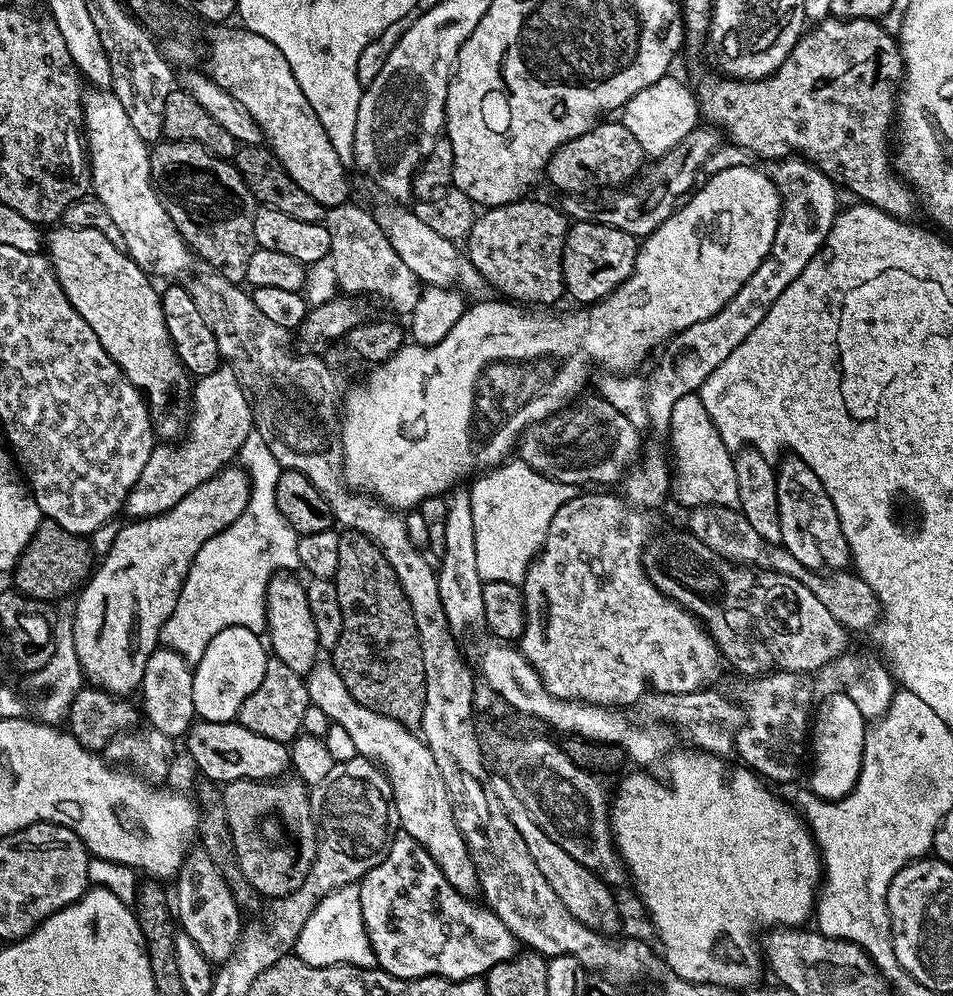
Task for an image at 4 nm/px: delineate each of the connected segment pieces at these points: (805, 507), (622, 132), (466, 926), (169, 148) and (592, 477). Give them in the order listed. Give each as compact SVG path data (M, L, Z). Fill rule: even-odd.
M794 454L785 457L781 464L775 465L778 518L782 522L780 544L812 572L823 573L827 570L833 573L847 569L852 551L848 548L846 534L842 534L838 510L834 510L834 502L830 494L826 494L826 486L822 486L818 474L810 470L802 458Z
M612 122L595 124L586 134L566 142L552 155L548 163L546 176L549 181L552 179L554 187L561 188L561 193L584 194L589 191L587 188L600 190L605 186L623 186L640 175L646 164L646 157L642 146L638 146L638 141L634 138L634 134L630 134L630 130L626 130L623 122L616 122L616 124L608 123Z
M400 834L392 841L392 845L388 851L384 853L382 862L378 862L378 866L374 866L366 873L364 879L359 881L360 901L362 902L362 920L366 926L366 932L370 938L370 944L376 955L376 962L381 972L388 972L394 978L402 978L403 980L417 980L423 976L441 976L447 980L471 980L473 978L483 977L494 966L498 966L502 962L511 960L518 952L518 941L514 934L510 932L499 921L498 917L487 906L472 904L469 897L464 896L458 890L454 890L454 886L450 886L450 882L446 882L446 878L442 874L442 870L438 870L438 866L434 862L434 858L430 858L430 854L422 847L414 838Z
M164 140L157 143L151 149L151 153L150 170L160 199L164 201L174 226L178 226L189 249L199 259L201 256L200 260L213 268L222 278L243 285L246 281L246 266L250 263L250 254L254 254L258 247L254 238L254 218L258 205L235 163L218 158L210 150L194 142Z
M601 398L584 400L581 404L574 405L573 408L568 407L570 406L561 407L557 415L549 416L547 420L539 424L532 424L524 431L518 441L519 459L529 464L538 474L563 484L612 486L608 484L614 483L615 480L616 483L623 481L626 473L637 463L641 455L641 429L635 428L629 418L619 413L610 402Z

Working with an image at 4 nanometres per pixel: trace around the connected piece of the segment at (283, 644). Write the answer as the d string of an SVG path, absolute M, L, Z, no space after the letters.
M281 570L273 575L267 584L265 629L275 659L286 663L286 666L299 676L307 677L319 661L318 654L322 649L318 642L314 618L311 617L310 604L306 599L306 586L302 580L300 582L293 576L293 573Z

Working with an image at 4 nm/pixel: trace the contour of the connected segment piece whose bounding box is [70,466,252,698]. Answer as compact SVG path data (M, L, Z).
M229 466L223 468L214 478L202 482L202 486L190 490L190 494L186 494L186 498L182 498L182 502L178 502L178 506L174 506L157 516L145 516L143 520L132 520L113 538L112 545L109 546L108 553L104 556L104 561L101 564L99 561L95 565L92 575L88 577L86 583L79 589L78 597L80 596L80 598L76 602L76 613L70 616L74 648L81 662L83 675L86 677L89 685L101 688L103 692L111 692L112 695L121 698L131 697L133 695L131 692L135 693L139 689L142 678L146 674L146 662L150 662L150 654L160 644L160 631L166 622L166 618L170 618L170 614L174 614L174 606L178 606L178 598L180 597L182 586L186 582L186 574L190 570L190 566L194 562L198 550L202 550L202 546L206 542L210 542L210 538L214 538L222 530L230 527L240 517L242 510L246 510L251 497L252 482L248 479L247 471L240 466Z

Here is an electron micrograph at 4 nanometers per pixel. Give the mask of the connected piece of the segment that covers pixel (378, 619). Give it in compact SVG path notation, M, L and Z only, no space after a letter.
M347 530L340 532L338 542L338 570L334 577L338 590L338 606L342 606L342 634L336 645L330 649L330 663L338 670L346 690L362 706L383 716L389 716L415 729L420 723L426 702L426 686L422 670L422 642L418 638L418 626L414 614L390 562L382 550L370 538Z

